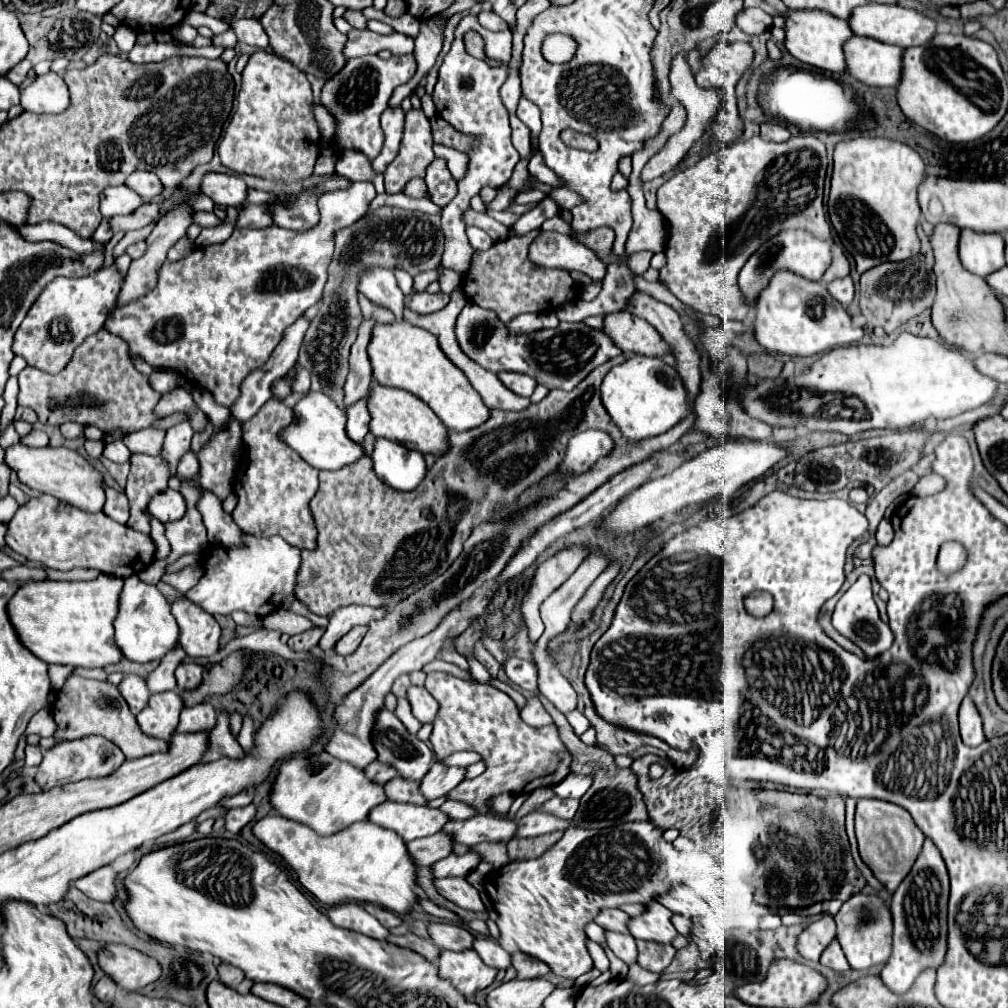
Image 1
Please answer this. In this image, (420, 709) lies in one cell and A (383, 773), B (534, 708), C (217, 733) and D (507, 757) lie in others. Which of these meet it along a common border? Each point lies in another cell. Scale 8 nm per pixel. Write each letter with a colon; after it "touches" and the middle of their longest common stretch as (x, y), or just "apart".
A: apart
B: apart
C: apart
D: touches (434, 699)

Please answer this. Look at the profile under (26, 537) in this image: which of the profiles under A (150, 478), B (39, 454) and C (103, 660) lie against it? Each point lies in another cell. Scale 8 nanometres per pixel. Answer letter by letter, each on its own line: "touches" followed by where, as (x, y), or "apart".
A: touches (138, 530)
B: touches (69, 503)
C: touches (112, 574)

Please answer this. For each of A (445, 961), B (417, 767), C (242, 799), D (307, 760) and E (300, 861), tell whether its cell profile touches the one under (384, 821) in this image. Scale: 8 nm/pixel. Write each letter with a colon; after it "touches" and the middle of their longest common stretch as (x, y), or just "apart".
A: apart
B: apart
C: apart
D: touches (374, 807)
E: touches (387, 829)

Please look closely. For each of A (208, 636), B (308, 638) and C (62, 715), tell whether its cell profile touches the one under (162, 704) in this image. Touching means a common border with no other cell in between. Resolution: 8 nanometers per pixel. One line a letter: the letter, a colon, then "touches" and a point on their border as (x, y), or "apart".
A: apart
B: apart
C: touches (147, 733)

